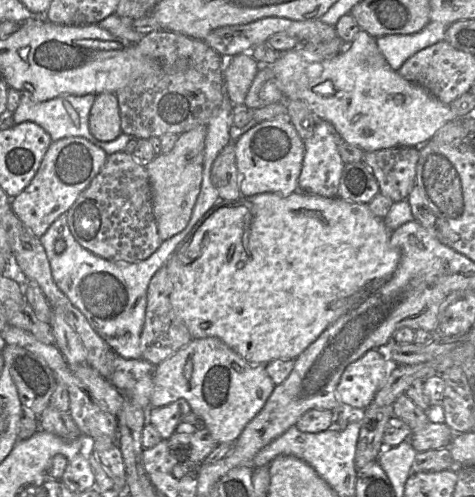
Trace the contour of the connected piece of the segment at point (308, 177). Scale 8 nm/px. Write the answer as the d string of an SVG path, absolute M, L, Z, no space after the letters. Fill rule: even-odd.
M316 118L312 136L304 140L305 153L298 190L327 198L338 196L345 164L338 149L340 139L331 123Z

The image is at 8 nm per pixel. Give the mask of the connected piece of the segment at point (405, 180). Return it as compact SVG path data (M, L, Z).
M392 147L365 152L363 161L373 172L379 193L393 202L407 199L415 185L418 147Z

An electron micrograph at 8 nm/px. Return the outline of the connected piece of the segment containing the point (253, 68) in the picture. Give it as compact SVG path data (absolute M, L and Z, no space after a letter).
M249 52L226 59L224 90L234 106L244 104L245 96L257 74L259 65Z

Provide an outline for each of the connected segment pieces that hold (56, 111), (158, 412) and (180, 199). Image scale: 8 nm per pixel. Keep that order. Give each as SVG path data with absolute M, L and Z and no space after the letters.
M22 90L20 91L19 105L17 109L12 112L12 122L14 124L28 121L34 122L50 135L52 141L66 137L82 137L103 149L107 155L124 151L127 142L130 139L136 138L122 132L115 140L104 142L98 140L91 134L89 129L89 114L95 98L96 95L93 94L82 96L67 94L47 101L36 101L28 90Z
M180 398L162 407L150 407L148 409L148 422L155 426L162 439L169 439L177 425L191 408L189 403Z
M197 125L181 134L167 154L160 154L146 165L152 190L153 213L158 233L164 241L187 226L203 180L204 148L207 126Z

